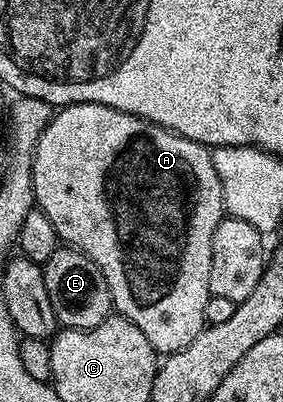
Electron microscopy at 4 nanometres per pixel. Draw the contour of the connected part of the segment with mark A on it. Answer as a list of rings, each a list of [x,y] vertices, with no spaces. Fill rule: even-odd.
[[[66,104],[61,112],[52,117],[45,125],[41,136],[37,140],[37,147],[33,149],[33,199],[39,205],[40,211],[47,214],[47,218],[55,226],[58,237],[66,245],[78,248],[84,256],[89,256],[95,266],[103,274],[113,299],[114,309],[120,315],[128,318],[132,324],[143,330],[147,342],[159,354],[168,354],[183,350],[183,346],[191,346],[201,329],[206,327],[205,307],[211,295],[211,277],[213,275],[213,232],[219,221],[223,219],[223,197],[221,195],[221,180],[213,165],[210,149],[204,144],[189,140],[177,132],[170,132],[167,128],[160,128],[150,120],[143,120],[139,116],[132,116],[102,104]]]

